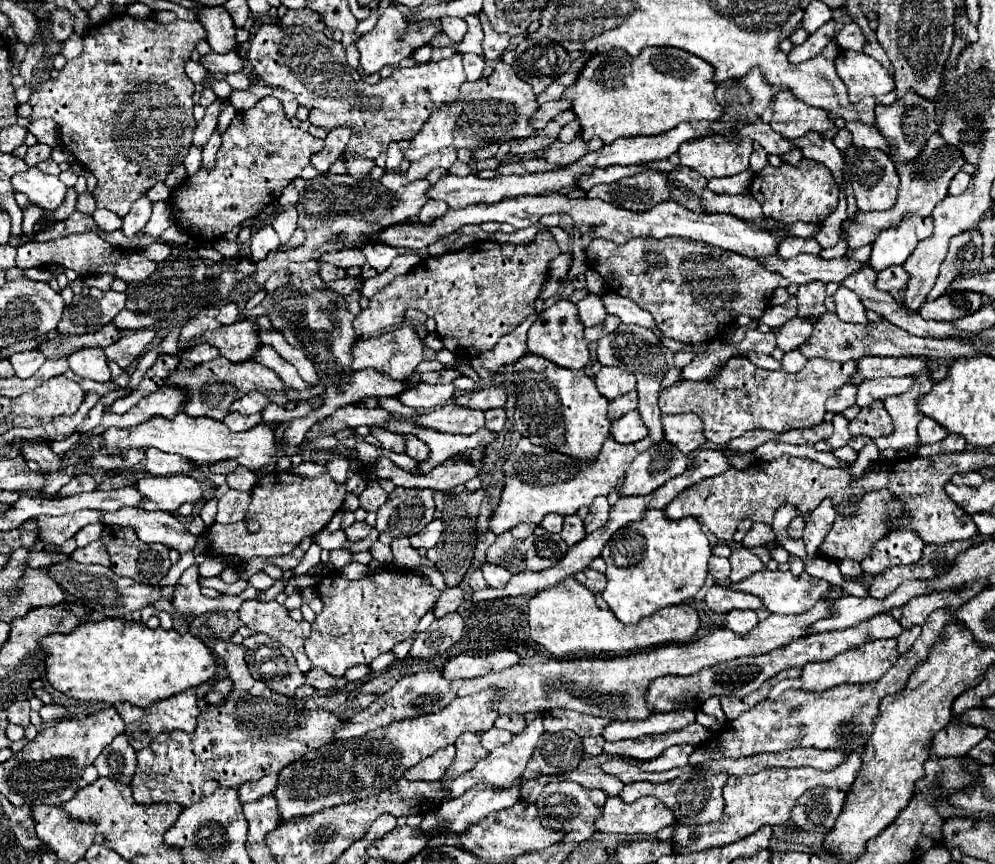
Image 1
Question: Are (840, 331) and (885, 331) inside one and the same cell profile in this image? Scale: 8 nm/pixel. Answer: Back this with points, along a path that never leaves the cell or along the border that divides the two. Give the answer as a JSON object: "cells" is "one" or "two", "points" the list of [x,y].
{"cells":"one","points":[[845,326]]}

